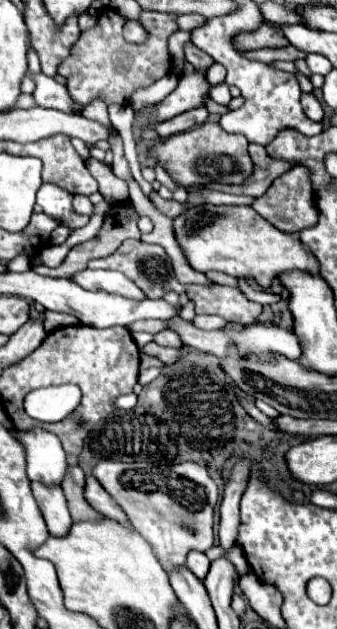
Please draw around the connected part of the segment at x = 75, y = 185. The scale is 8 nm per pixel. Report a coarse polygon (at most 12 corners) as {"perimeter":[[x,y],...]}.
{"perimeter":[[49,136],[19,154],[39,156],[43,182],[71,194],[97,192],[69,136]]}

